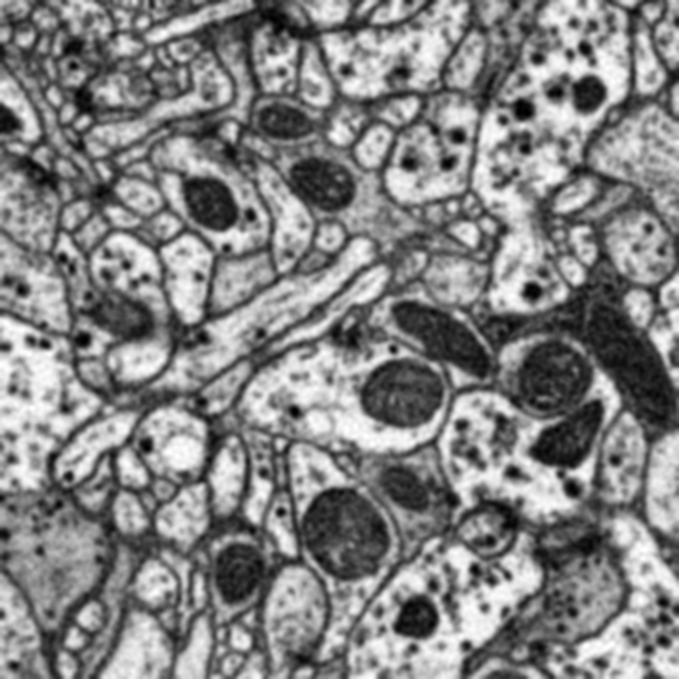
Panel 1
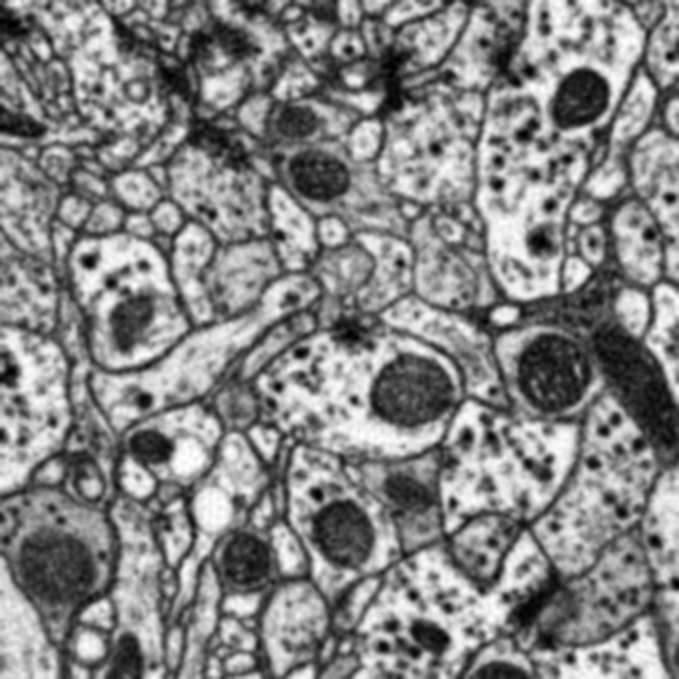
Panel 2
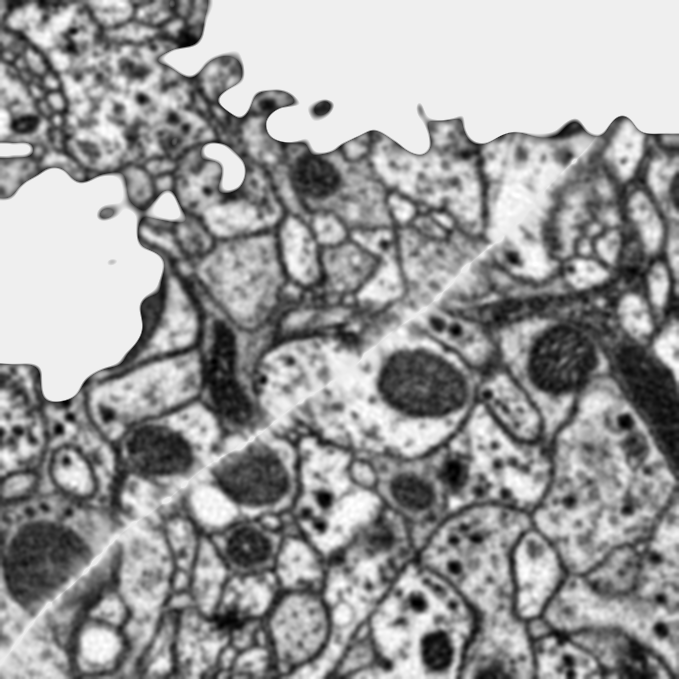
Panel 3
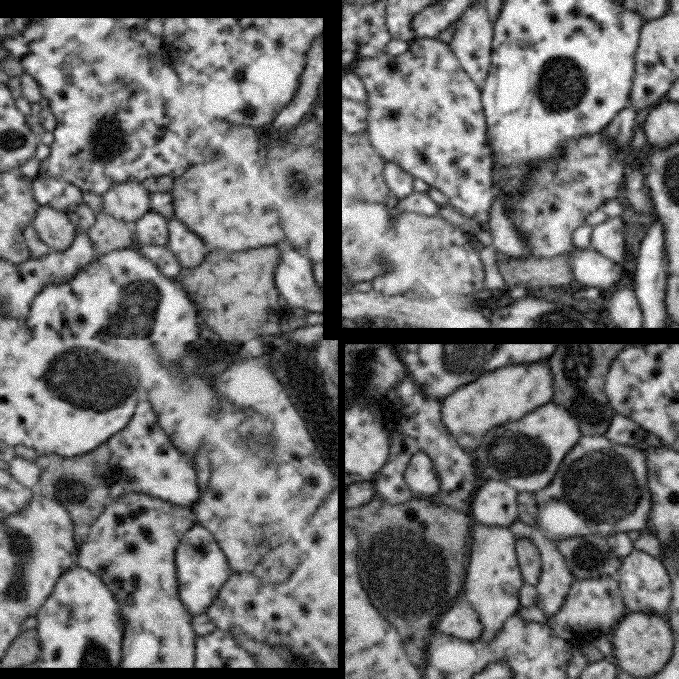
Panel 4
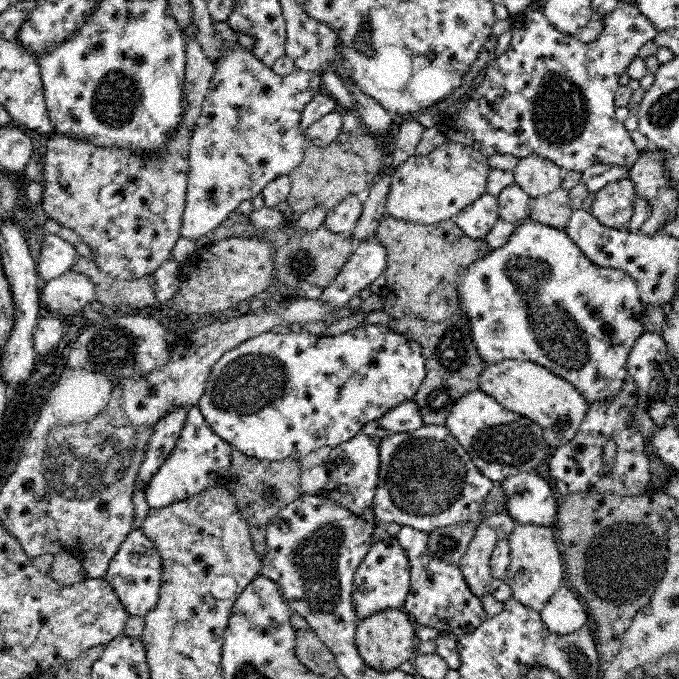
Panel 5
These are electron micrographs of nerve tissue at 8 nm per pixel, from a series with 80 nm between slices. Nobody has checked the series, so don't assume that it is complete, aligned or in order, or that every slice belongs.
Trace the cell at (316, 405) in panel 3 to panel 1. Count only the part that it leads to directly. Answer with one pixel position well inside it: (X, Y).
(346, 393)

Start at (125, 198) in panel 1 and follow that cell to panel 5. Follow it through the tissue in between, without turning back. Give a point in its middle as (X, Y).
(535, 177)

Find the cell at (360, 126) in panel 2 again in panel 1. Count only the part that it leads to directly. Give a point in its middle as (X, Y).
(374, 148)

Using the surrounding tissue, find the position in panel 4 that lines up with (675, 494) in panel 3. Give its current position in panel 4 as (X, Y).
(324, 481)

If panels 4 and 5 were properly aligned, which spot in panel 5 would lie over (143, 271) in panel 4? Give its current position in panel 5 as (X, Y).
(523, 248)

